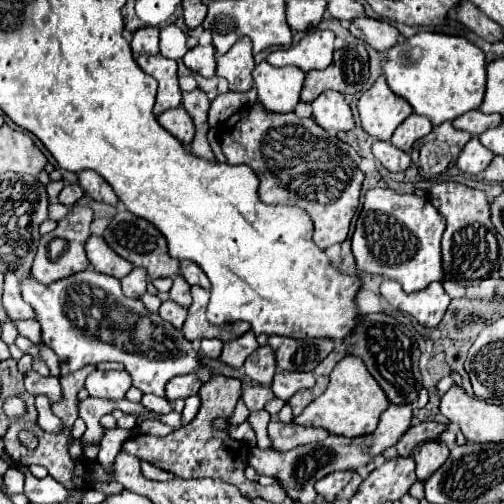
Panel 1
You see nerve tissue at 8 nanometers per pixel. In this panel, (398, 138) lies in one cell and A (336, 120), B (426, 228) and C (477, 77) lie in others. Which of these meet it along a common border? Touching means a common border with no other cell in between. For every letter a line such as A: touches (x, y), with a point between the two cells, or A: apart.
A: apart
B: apart
C: touches (424, 116)

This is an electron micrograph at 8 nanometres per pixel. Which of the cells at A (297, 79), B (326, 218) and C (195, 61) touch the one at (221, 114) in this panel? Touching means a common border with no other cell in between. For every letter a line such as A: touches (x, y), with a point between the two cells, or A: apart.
A: touches (256, 92)
B: touches (236, 112)
C: apart

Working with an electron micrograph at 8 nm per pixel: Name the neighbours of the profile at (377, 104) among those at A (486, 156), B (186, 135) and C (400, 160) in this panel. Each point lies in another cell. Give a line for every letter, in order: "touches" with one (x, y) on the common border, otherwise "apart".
A: apart
B: apart
C: touches (382, 140)

